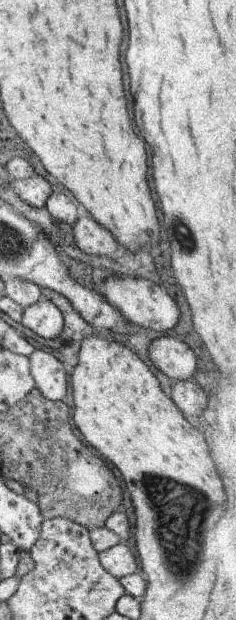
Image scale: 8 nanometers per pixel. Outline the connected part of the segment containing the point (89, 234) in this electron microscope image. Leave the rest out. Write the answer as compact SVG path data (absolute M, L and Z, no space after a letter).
M93 217L77 219L72 226L75 244L87 254L115 258L121 251L117 239Z

